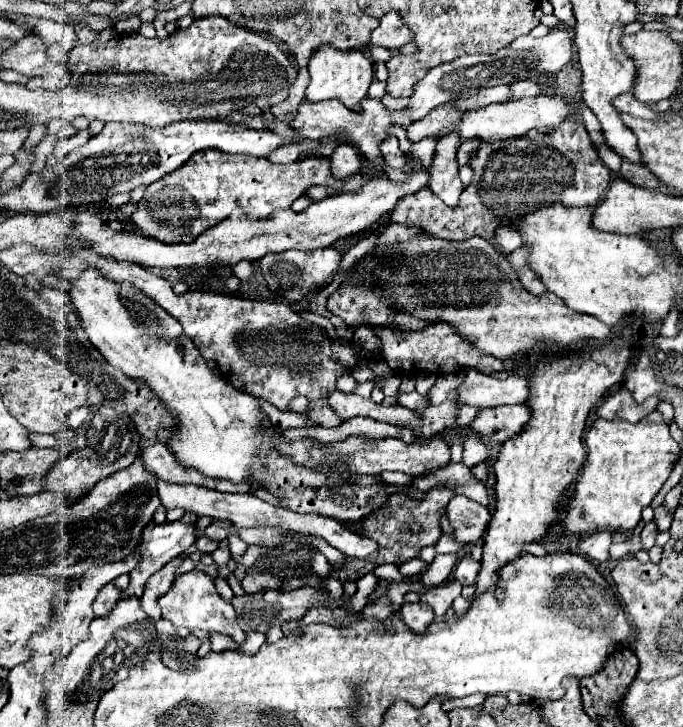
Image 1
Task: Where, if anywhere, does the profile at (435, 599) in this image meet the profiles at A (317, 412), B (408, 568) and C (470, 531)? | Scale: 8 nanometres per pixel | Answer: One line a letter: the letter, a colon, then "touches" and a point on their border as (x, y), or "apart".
A: apart
B: apart
C: apart

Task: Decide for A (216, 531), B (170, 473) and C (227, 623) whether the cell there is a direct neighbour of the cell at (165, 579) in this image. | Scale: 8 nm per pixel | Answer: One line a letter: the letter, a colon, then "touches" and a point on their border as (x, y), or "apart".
A: apart
B: apart
C: touches (160, 596)

